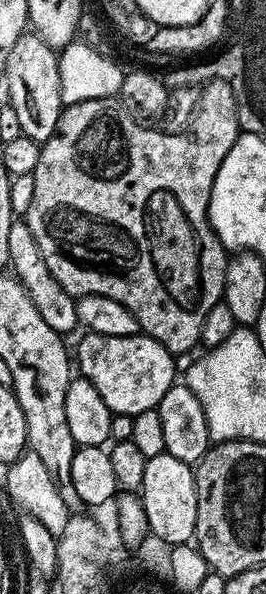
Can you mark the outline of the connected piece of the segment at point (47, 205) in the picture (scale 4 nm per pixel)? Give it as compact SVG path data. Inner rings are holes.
M214 78L201 88L202 96L198 102L198 110L194 112L192 121L185 131L177 135L167 135L161 130L151 129L146 125L130 125L127 131L118 128L120 107L113 98L89 99L63 106L62 116L58 119L56 129L48 141L41 144L40 161L36 161L36 169L32 176L34 188L30 191L30 208L24 215L24 222L28 229L32 229L32 237L36 237L36 245L56 281L69 295L81 297L83 295L99 295L112 297L112 301L120 301L136 317L139 328L145 334L151 335L160 345L164 345L170 354L181 357L185 351L199 346L202 337L202 326L211 309L217 303L223 302L224 277L226 276L227 248L214 236L208 218L210 205L210 190L214 184L216 173L232 145L238 140L240 128L238 125L239 100L236 98L235 88L228 84L225 78Z

